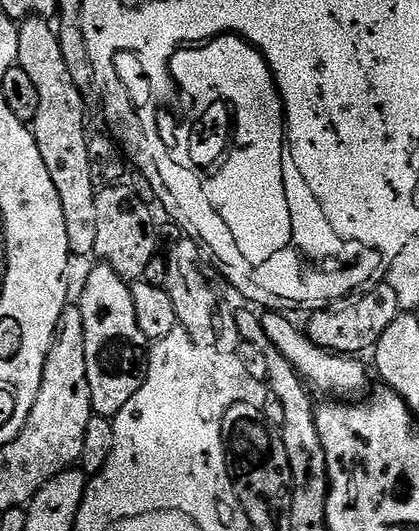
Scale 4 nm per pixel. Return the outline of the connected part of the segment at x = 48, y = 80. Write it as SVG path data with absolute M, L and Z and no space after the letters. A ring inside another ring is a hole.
M29 17L18 27L18 57L16 62L38 89L38 117L30 124L30 130L50 169L50 181L58 189L62 201L62 217L66 217L68 250L73 256L89 255L96 250L98 241L98 184L91 177L90 155L87 153L90 131L84 128L84 99L81 88L74 85L70 69L66 69L66 57L62 57L62 45L57 28L47 18Z

